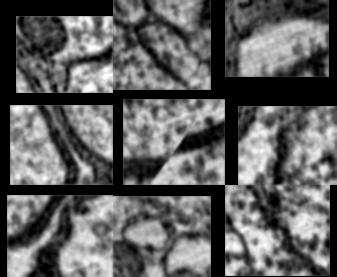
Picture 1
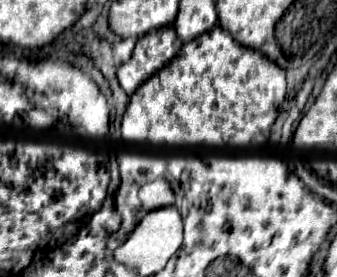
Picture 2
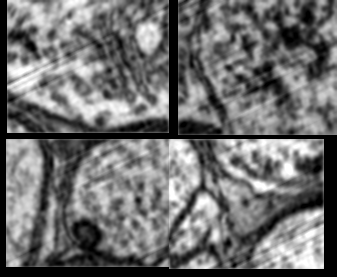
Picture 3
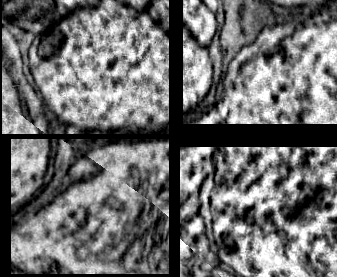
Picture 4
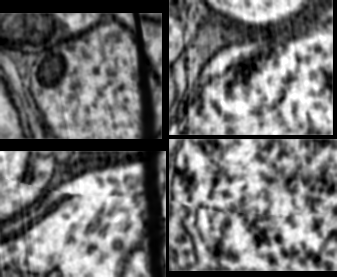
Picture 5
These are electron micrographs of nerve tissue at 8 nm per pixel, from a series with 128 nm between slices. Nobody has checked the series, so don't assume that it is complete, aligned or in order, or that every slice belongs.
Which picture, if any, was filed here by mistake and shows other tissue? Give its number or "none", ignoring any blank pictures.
none

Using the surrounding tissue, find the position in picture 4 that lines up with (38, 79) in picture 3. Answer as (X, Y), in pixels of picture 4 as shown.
(66, 226)

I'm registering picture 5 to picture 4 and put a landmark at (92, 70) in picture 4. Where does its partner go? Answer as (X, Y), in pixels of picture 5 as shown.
(99, 92)

